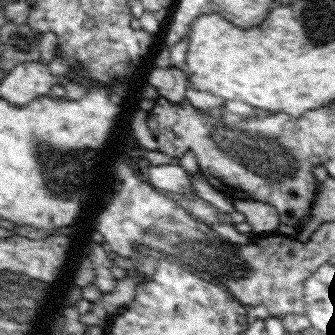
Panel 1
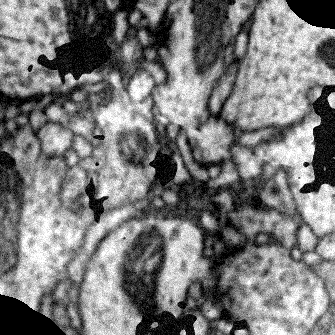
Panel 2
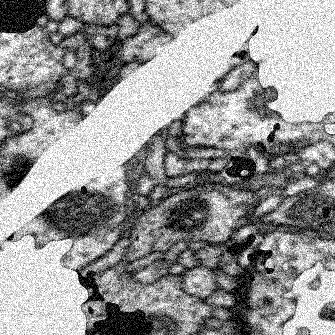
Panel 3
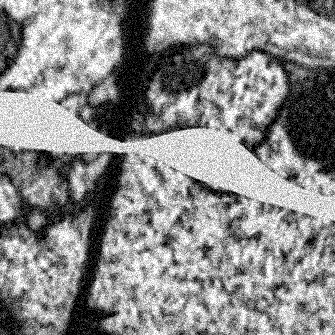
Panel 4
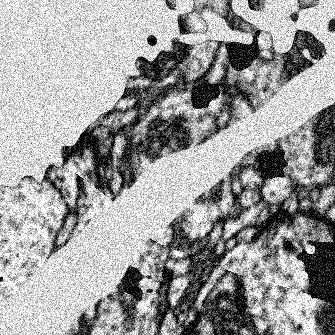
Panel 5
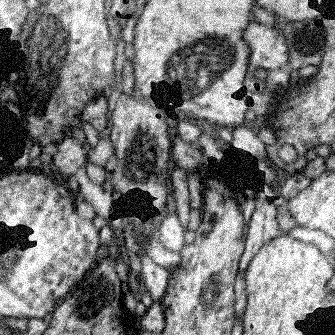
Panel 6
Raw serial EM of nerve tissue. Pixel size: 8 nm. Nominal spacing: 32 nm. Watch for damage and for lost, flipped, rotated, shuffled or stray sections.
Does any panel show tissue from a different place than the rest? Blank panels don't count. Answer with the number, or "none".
4

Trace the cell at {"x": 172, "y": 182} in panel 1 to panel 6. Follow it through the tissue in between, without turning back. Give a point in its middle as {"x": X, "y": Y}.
{"x": 171, "y": 237}

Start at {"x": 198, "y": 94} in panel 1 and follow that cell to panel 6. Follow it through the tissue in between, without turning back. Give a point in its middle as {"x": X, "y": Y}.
{"x": 239, "y": 293}

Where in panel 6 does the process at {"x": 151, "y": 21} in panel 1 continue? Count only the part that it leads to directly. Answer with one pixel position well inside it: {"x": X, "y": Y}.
{"x": 314, "y": 168}

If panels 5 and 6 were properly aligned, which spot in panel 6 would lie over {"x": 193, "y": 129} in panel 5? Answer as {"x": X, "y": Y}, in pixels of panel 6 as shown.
{"x": 127, "y": 142}

